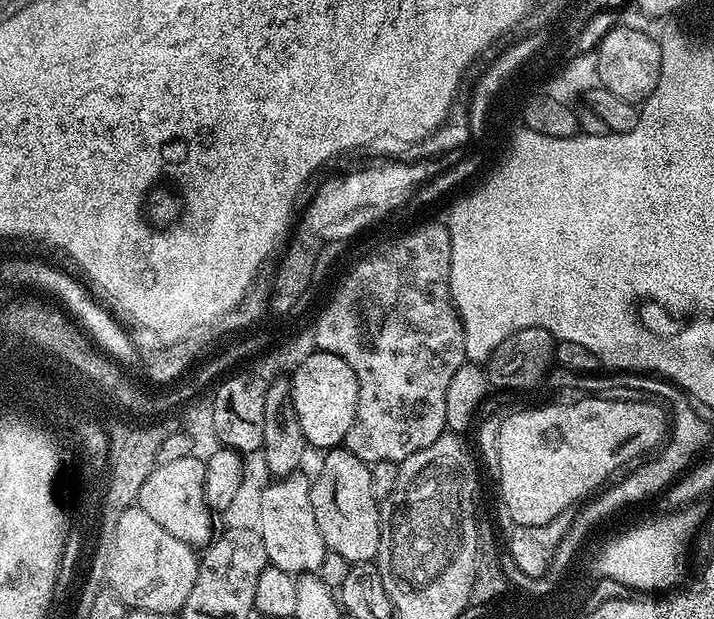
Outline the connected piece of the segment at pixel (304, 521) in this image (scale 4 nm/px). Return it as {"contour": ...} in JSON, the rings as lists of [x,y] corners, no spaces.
{"contour":[[[302,473],[273,481],[274,484],[263,490],[258,502],[256,522],[269,563],[296,576],[319,571],[322,558],[327,552],[322,532],[314,522],[313,503],[310,502],[312,480]]]}

